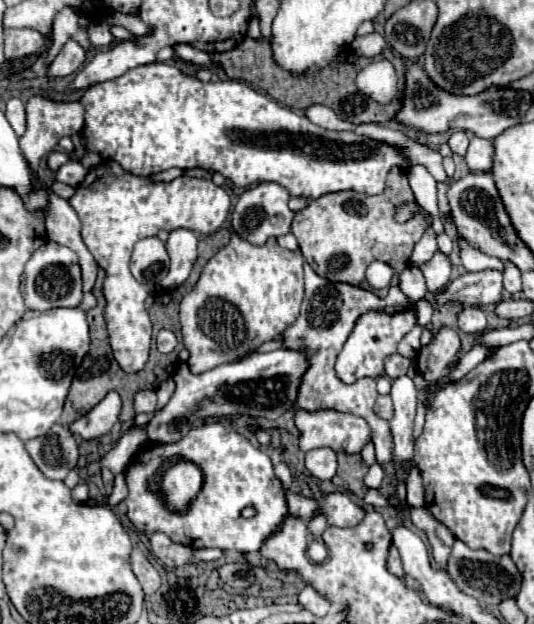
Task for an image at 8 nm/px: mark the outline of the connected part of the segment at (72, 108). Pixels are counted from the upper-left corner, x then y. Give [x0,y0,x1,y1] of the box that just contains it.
[19,96,85,172]

